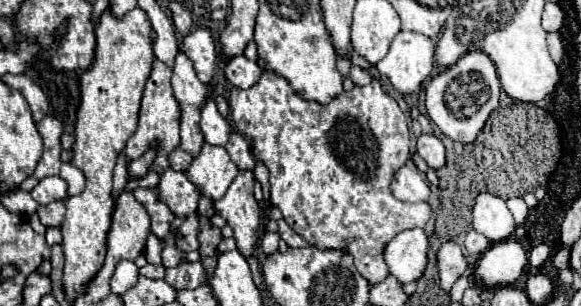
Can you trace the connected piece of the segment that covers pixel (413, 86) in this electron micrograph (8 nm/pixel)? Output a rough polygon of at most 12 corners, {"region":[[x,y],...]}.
{"region":[[398,32],[376,64],[400,94],[430,76],[434,40]]}

